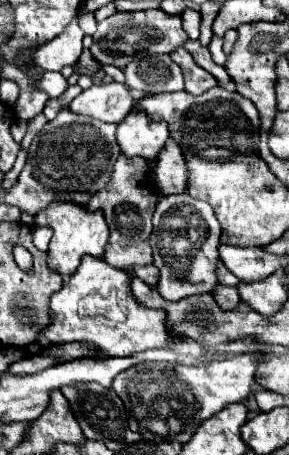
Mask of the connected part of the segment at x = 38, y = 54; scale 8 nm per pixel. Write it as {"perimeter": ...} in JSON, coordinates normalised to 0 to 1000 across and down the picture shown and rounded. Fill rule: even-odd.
{"perimeter":[[[249,46],[215,77],[180,86],[180,95],[152,95],[152,103],[125,103],[104,112],[104,134],[152,156],[208,156],[228,143],[263,143],[284,116],[284,81],[291,68],[270,64],[270,46]]]}

